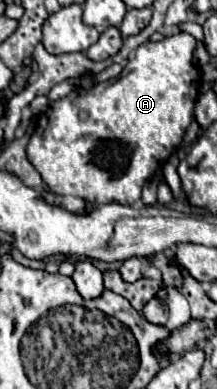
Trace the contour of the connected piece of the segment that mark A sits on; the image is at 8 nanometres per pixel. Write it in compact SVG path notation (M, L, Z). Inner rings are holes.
M181 31L163 37L157 43L143 43L125 67L125 77L95 83L91 89L73 89L67 97L49 101L45 113L35 117L35 133L27 145L27 157L41 179L57 195L75 195L95 203L135 205L141 199L143 185L163 169L171 153L181 145L185 129L193 119L193 105L199 97L201 69L193 61L195 37ZM77 111L89 111L87 121L77 119Z

